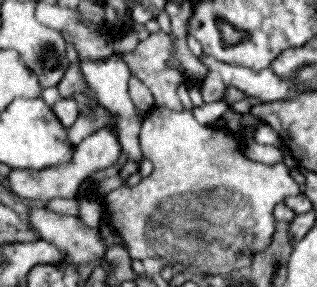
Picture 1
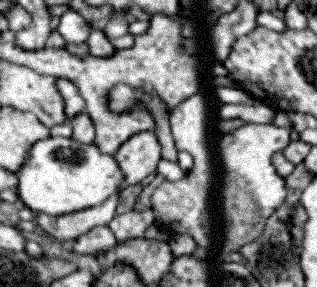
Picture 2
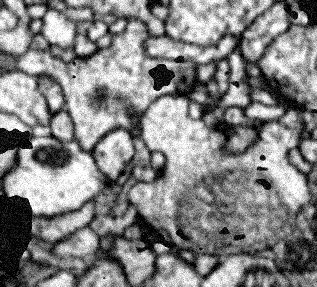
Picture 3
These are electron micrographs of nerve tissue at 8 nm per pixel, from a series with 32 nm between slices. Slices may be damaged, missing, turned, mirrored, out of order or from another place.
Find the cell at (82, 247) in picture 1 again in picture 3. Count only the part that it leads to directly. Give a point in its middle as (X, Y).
(139, 260)

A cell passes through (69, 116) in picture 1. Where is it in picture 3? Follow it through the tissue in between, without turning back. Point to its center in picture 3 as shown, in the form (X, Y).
(62, 125)

